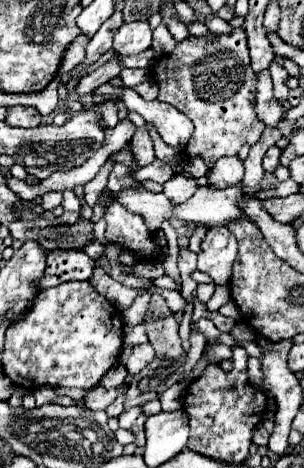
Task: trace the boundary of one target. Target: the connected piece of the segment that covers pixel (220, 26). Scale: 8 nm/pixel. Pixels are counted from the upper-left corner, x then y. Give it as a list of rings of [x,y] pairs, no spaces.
[[[209,16],[209,18],[205,20],[205,24],[207,24],[207,28],[209,28],[213,34],[231,34],[231,32],[233,32],[231,24],[229,24],[227,20],[221,20],[219,16]]]

